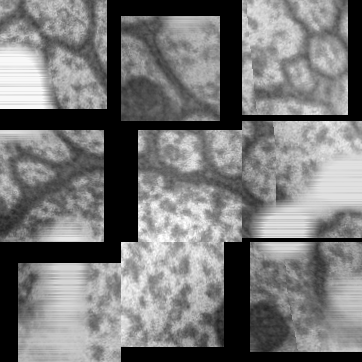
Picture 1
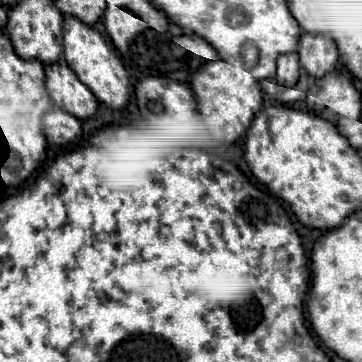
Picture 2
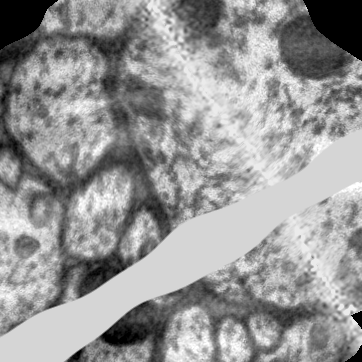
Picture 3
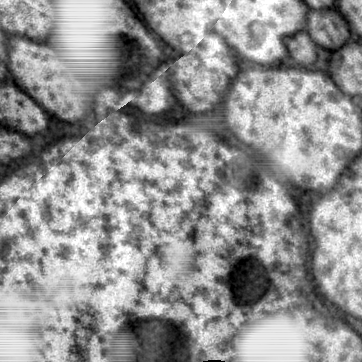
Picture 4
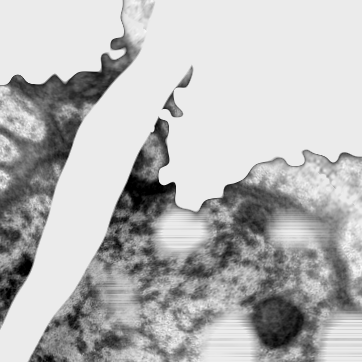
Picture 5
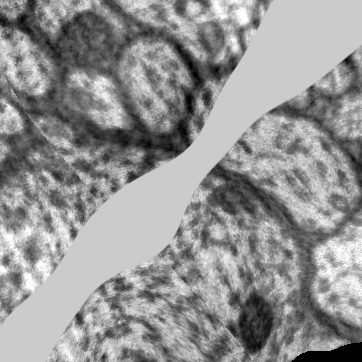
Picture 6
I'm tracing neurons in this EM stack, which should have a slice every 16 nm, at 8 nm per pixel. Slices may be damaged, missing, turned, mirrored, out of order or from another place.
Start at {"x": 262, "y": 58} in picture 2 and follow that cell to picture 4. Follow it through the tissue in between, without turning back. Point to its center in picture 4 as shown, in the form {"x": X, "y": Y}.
{"x": 195, "y": 1}

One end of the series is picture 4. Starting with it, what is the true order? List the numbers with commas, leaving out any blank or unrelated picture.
4, 1, 6, 5, 2, 3

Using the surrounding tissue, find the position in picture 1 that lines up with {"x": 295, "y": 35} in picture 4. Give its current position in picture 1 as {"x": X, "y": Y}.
{"x": 294, "y": 62}

